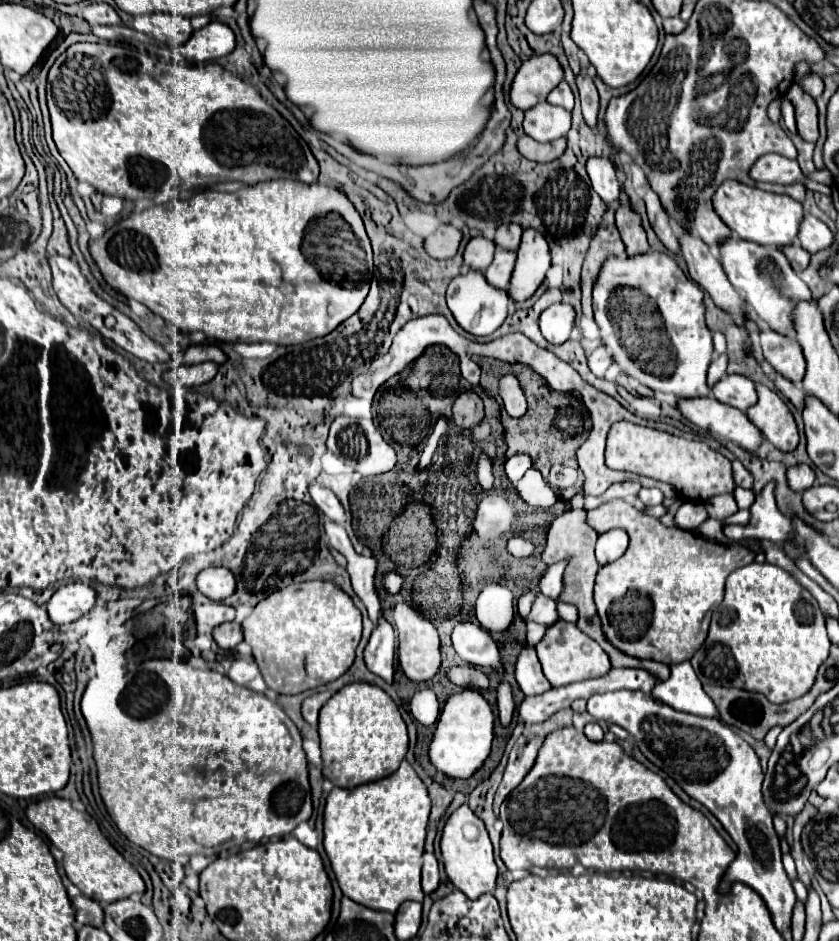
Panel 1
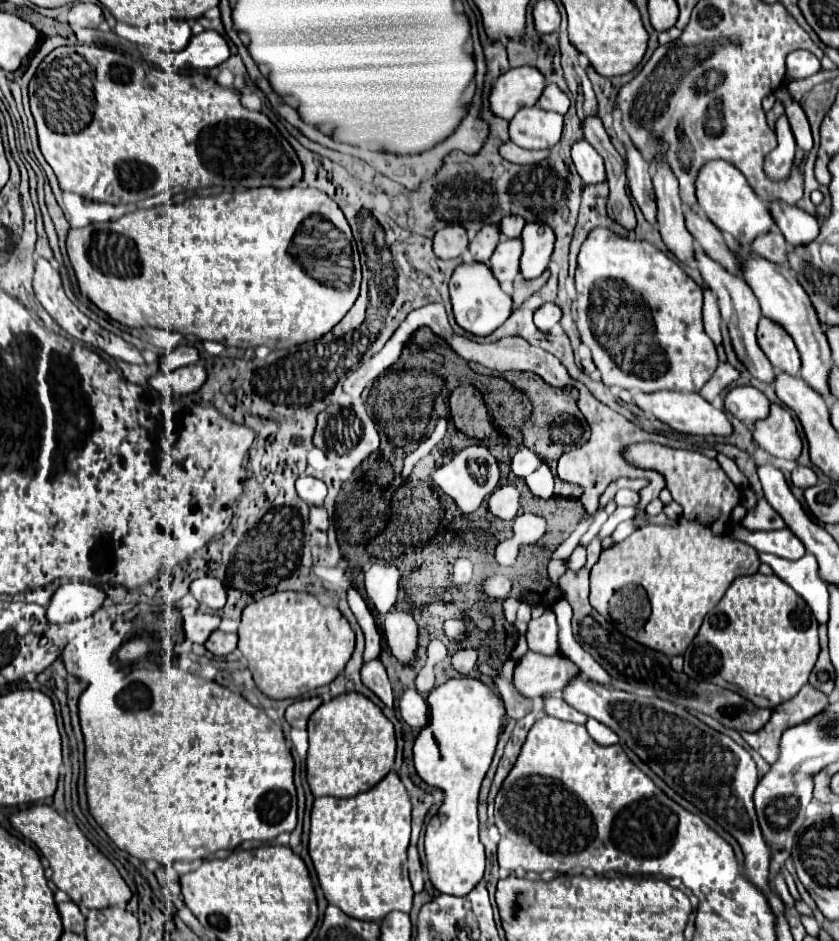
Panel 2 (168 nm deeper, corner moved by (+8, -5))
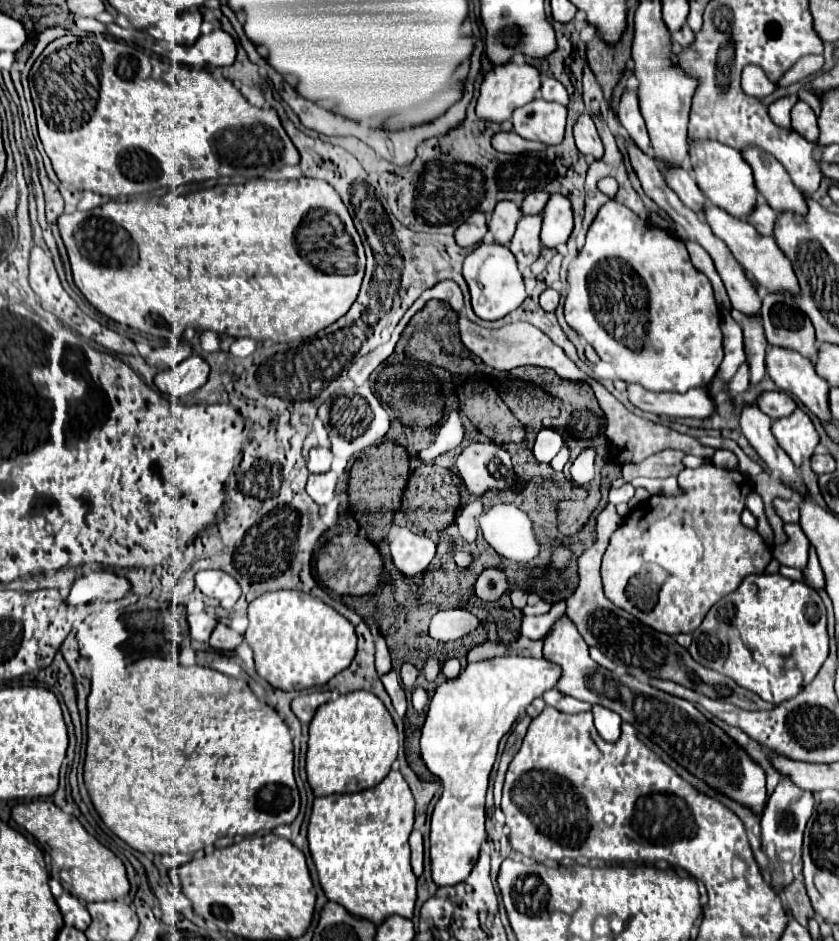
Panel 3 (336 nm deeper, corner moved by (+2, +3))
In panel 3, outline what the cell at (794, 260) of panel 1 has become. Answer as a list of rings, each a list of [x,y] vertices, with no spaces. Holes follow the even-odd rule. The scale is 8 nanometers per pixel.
[[[760,203],[752,215],[748,215],[748,221],[758,229],[758,233],[772,237],[774,235],[774,221],[778,219],[778,213],[774,213],[766,203]]]

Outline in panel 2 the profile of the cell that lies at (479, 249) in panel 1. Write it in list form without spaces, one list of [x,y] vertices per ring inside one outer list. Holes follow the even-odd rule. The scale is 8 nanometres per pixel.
[[[490,223],[490,225],[484,225],[478,235],[470,241],[470,253],[474,255],[476,261],[484,261],[488,263],[488,259],[492,257],[496,245],[500,241],[500,227]]]

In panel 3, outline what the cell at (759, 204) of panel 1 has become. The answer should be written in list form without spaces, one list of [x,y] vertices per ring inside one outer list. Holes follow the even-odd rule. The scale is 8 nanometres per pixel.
[[[696,141],[690,145],[690,159],[694,163],[696,183],[712,205],[726,209],[726,213],[730,213],[738,219],[746,219],[756,209],[758,189],[754,185],[752,169],[748,165],[748,161],[744,161],[740,151],[726,147],[718,141]]]

